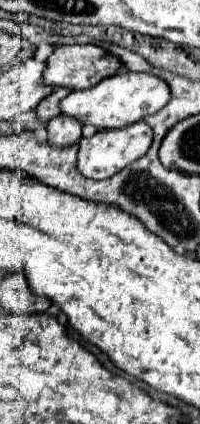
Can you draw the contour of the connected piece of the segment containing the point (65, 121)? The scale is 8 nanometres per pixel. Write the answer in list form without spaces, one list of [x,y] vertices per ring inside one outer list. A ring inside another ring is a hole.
[[[56,116],[48,122],[48,142],[52,146],[72,146],[82,138],[82,124],[70,116]]]

